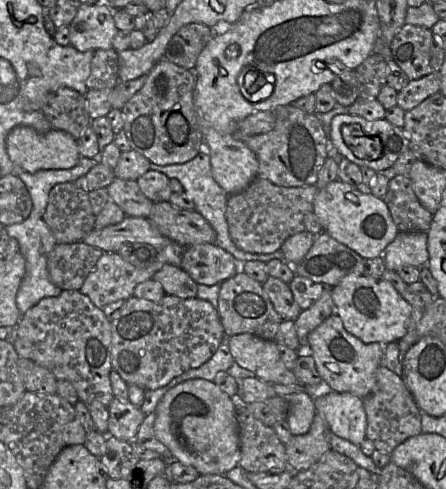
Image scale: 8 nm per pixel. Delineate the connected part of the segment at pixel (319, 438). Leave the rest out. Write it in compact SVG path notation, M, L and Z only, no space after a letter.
M316 413L309 431L293 436L286 445L289 469L294 473L305 471L330 450L329 430L323 418Z

